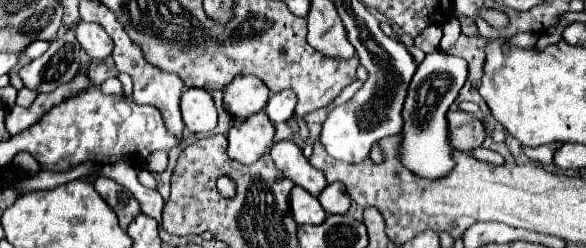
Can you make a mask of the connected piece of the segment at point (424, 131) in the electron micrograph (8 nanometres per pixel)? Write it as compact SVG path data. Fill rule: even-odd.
M434 51L426 55L426 59L418 65L414 79L410 83L410 91L406 97L406 107L402 111L404 127L402 127L402 163L422 175L426 179L438 179L446 175L452 167L452 145L448 141L446 129L446 111L458 97L458 91L464 87L468 79L468 63L462 57Z

